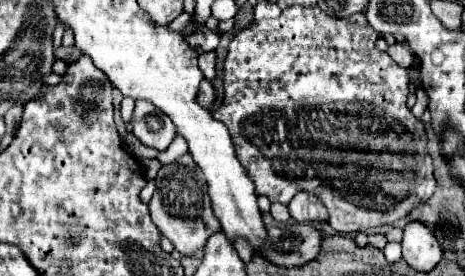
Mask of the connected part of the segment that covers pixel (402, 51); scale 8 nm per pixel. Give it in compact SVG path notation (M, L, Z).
M402 43L390 45L390 47L388 47L388 55L390 55L400 67L404 67L404 69L410 69L412 63L414 63L412 51L410 51L406 45L402 45Z

